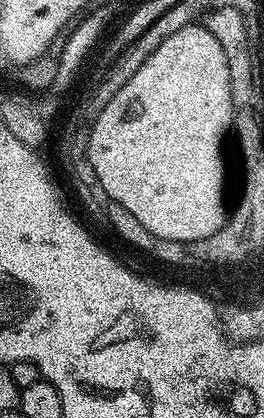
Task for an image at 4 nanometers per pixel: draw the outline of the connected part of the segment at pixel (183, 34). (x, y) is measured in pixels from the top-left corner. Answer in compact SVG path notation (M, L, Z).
M191 25L179 29L172 36L162 41L158 49L142 64L130 81L118 89L112 98L108 100L105 107L95 112L92 123L92 131L87 132L88 137L88 159L90 165L94 167L94 173L97 174L98 181L102 189L108 194L109 200L122 209L127 209L129 213L134 213L138 221L150 233L154 233L159 239L169 239L175 243L189 245L198 241L200 238L206 238L223 226L226 220L226 207L224 211L224 134L229 134L233 126L233 106L231 97L231 79L230 69L227 68L226 55L222 51L222 46L214 39L204 25Z

